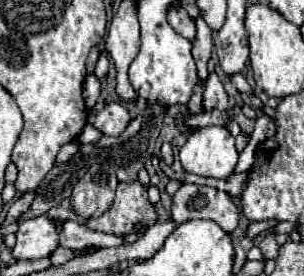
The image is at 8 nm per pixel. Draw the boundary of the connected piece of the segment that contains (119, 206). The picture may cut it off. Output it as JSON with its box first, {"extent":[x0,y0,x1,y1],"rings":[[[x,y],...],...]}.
{"extent":[84,181,158,235],"rings":[[[140,181],[118,183],[114,205],[98,219],[88,219],[84,225],[92,231],[112,235],[130,235],[138,225],[146,229],[158,221],[156,207],[148,199],[148,187]]]}

